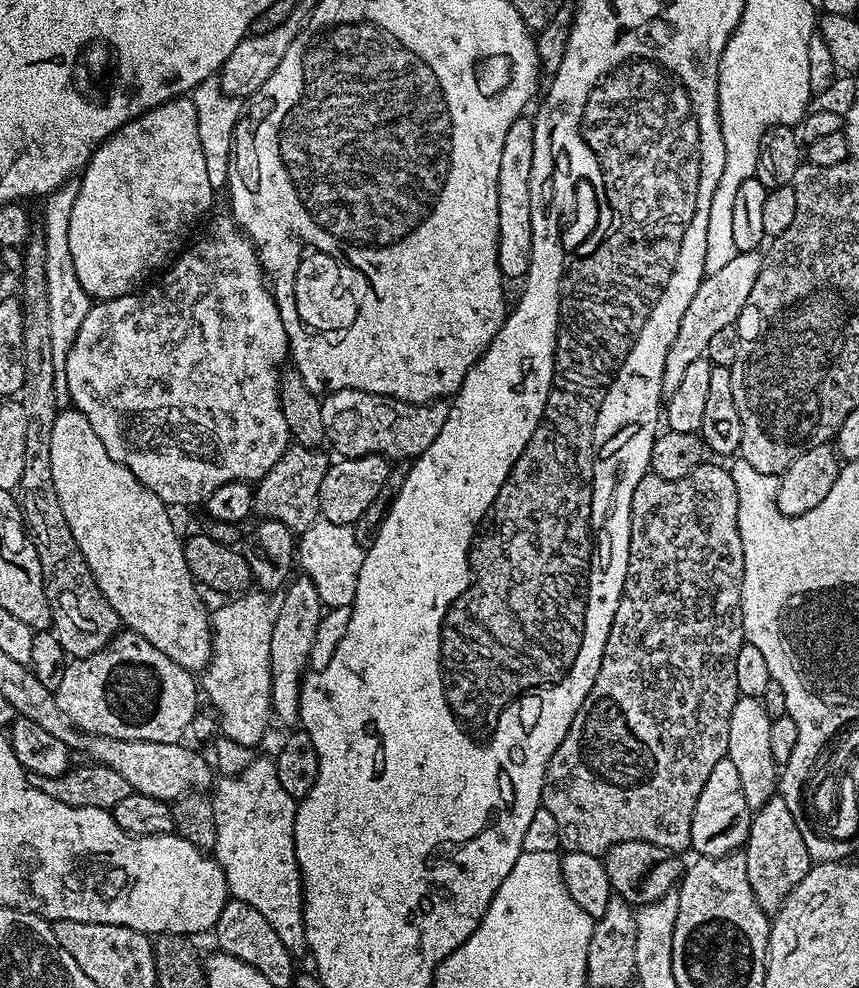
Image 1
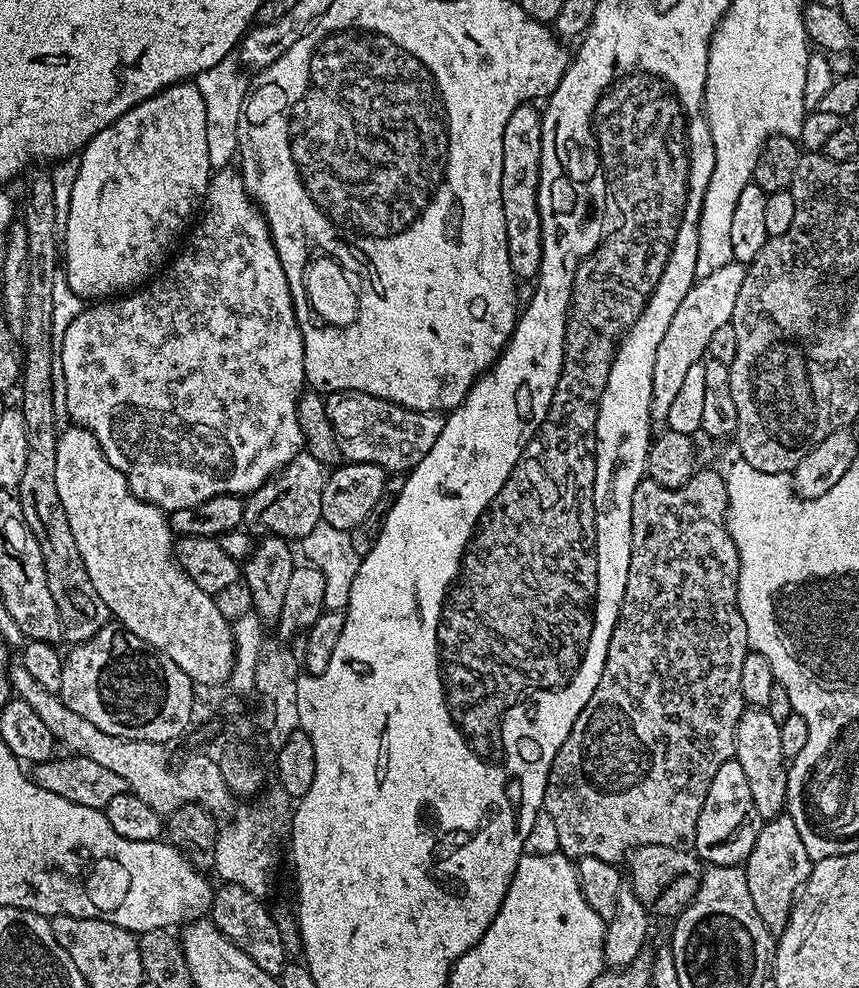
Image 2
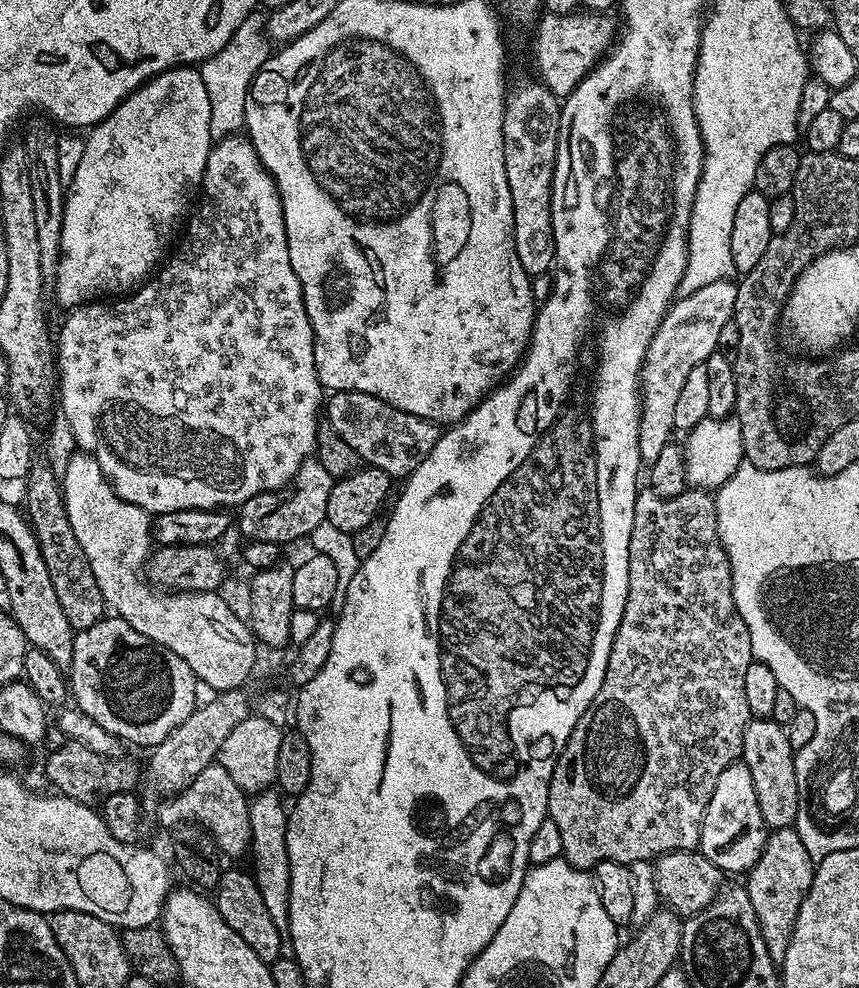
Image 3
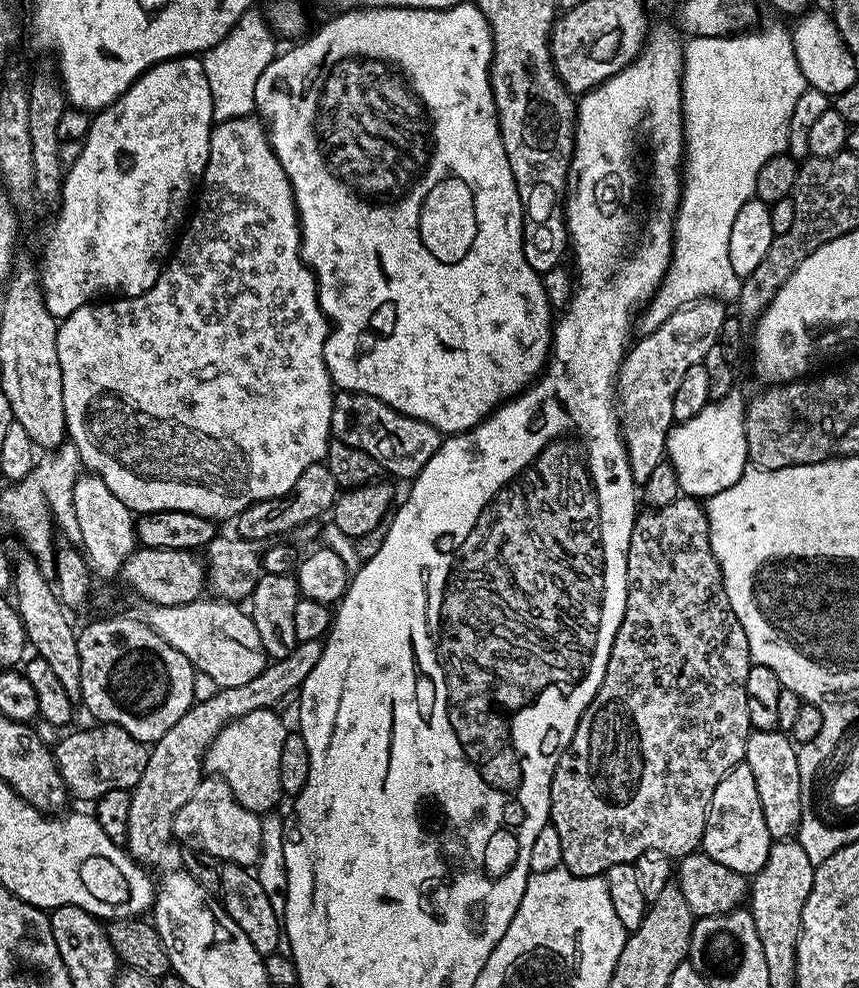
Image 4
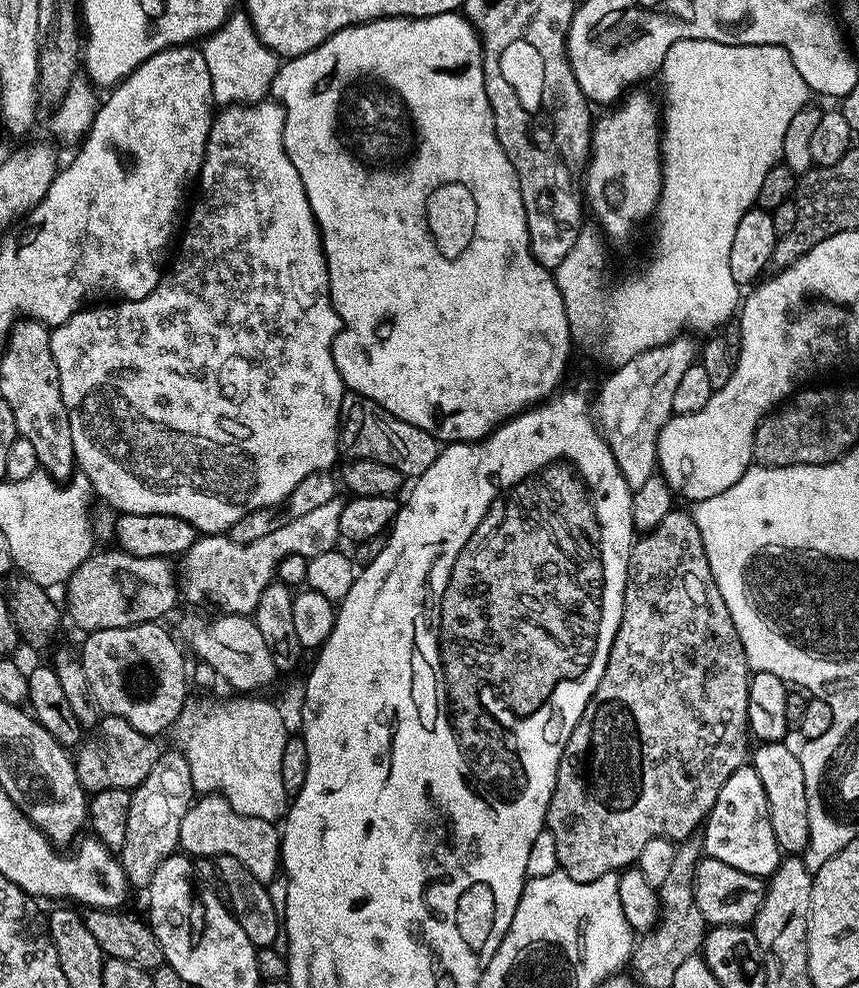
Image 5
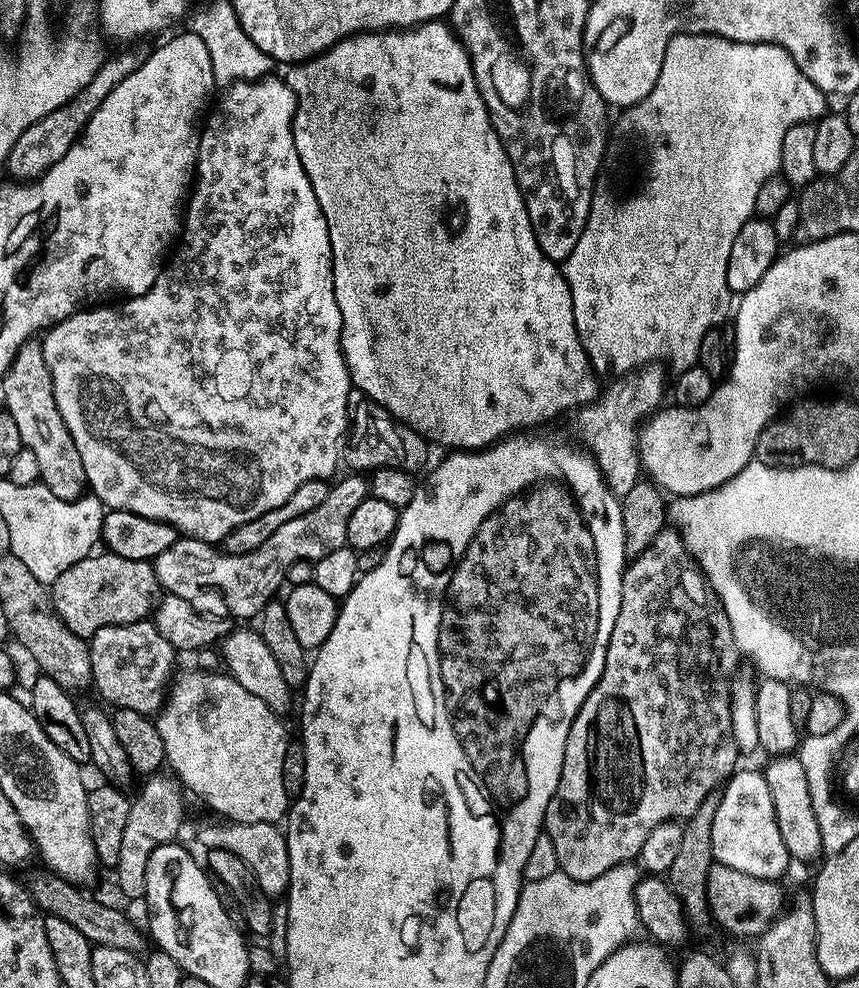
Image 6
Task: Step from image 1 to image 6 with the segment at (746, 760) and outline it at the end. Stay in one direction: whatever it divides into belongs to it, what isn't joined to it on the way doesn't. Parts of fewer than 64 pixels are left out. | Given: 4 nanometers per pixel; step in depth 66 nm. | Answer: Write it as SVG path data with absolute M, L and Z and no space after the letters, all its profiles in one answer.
M799 755L774 756L762 768L766 786L770 786L770 798L774 801L774 818L778 818L778 831L786 845L789 857L796 860L821 859L822 830L818 827L818 817L814 814L814 801L810 799L810 782L806 782L806 766Z

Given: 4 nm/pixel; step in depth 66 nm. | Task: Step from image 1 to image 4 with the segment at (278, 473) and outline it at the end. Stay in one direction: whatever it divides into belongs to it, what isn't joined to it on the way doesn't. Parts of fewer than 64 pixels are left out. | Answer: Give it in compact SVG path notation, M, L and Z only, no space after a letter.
M318 463L310 466L298 482L285 496L270 498L262 502L254 502L246 510L242 510L234 517L235 535L241 540L251 540L253 542L275 541L277 538L284 538L287 532L295 533L304 524L310 524L319 521L319 516L327 517L332 511L332 506L336 502L338 489L334 482L334 474L324 463Z

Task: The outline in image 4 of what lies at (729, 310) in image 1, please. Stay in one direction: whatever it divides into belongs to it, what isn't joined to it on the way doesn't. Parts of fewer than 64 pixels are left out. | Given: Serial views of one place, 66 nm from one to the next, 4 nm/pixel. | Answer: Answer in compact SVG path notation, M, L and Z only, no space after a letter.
M715 298L696 300L685 308L679 308L654 332L641 335L629 347L624 362L620 367L620 376L616 379L616 395L619 407L622 409L622 435L624 445L628 451L628 461L632 467L632 477L638 486L650 478L651 472L659 464L665 463L668 450L668 431L674 423L674 393L682 382L682 377L689 372L690 366L703 364L710 346L714 346L720 339L720 332L724 329L726 313L725 305Z

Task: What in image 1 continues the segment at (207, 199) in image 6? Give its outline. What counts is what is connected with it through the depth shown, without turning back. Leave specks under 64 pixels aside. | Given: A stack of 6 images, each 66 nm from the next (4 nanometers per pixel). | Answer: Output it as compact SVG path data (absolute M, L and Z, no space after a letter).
M225 218L213 226L209 236L202 237L197 244L189 243L171 267L143 290L131 296L101 300L91 305L82 326L78 328L69 357L66 358L66 386L71 407L77 408L86 418L86 422L94 426L94 434L102 438L102 446L106 446L106 454L110 454L114 462L122 462L122 466L126 466L126 470L130 470L130 474L134 474L134 478L142 482L142 486L158 494L158 498L162 498L169 506L203 505L210 498L210 494L218 490L218 486L235 480L259 482L289 448L290 437L286 418L282 418L280 409L279 383L282 372L281 369L276 369L283 360L285 363L288 359L288 335L282 326L276 297L272 295L272 289L266 283L260 256L251 240L237 229L231 219Z

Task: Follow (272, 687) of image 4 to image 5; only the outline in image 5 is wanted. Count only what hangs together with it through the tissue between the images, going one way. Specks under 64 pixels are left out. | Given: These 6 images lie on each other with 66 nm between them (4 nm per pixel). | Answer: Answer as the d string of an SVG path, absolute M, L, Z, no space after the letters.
M161 751L154 770L150 770L132 792L130 814L126 818L126 842L122 842L122 850L118 853L122 870L133 889L146 890L154 878L154 870L180 848L180 823L186 818L186 810L193 799L190 767L183 753Z

